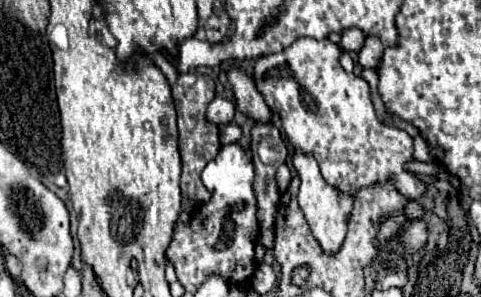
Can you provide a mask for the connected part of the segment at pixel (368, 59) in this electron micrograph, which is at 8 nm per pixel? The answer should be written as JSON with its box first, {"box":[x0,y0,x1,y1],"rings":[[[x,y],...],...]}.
{"box":[357,38,383,68],"rings":[[[367,38],[365,40],[365,46],[359,50],[357,54],[357,62],[363,66],[363,68],[377,68],[379,62],[381,62],[381,56],[383,56],[383,44],[379,42],[379,38]]]}

